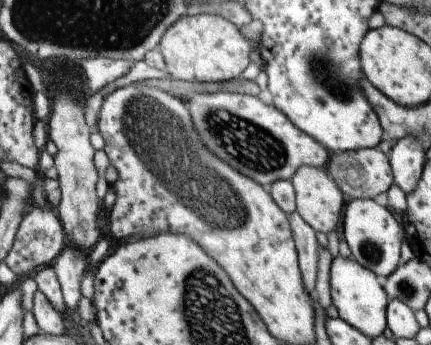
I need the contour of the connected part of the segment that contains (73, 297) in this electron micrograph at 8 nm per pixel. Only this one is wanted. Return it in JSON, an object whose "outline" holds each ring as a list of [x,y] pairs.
{"outline":[[[65,243],[60,253],[55,257],[52,269],[59,283],[61,297],[65,307],[77,311],[77,302],[81,299],[81,279],[85,274],[87,264],[85,256],[88,253],[73,249]]]}

